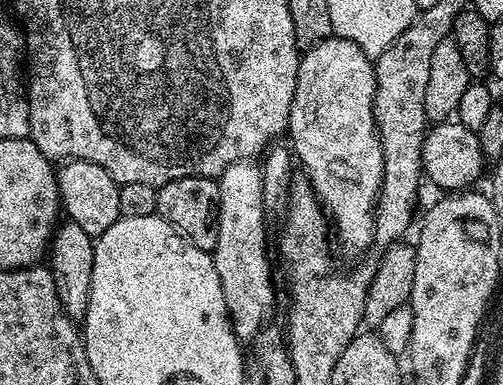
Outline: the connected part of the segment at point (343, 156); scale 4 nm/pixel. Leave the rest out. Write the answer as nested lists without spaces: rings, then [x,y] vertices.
[[[333,35],[301,53],[296,94],[290,107],[289,136],[293,155],[306,171],[303,172],[305,179],[314,188],[329,223],[333,229],[335,226],[339,234],[337,243],[339,240],[343,250],[350,254],[371,247],[374,241],[374,209],[378,203],[378,193],[382,191],[384,154],[378,126],[374,123],[374,65],[371,57],[360,50],[360,46]]]

